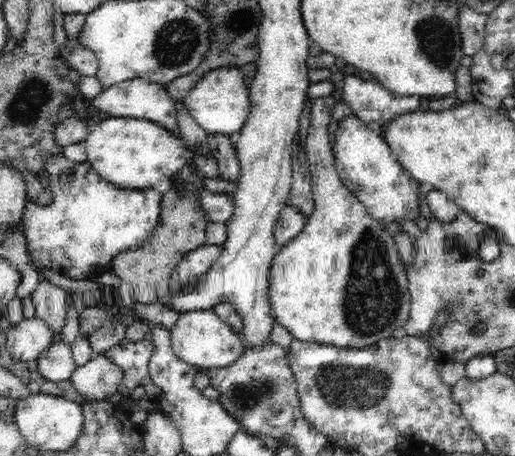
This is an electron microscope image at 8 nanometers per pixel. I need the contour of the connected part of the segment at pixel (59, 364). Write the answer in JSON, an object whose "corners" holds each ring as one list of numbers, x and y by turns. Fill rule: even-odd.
{"corners":[[54,332,52,345,37,358,37,371,52,382,68,380,77,367,72,359,71,346,65,344,59,332]]}

